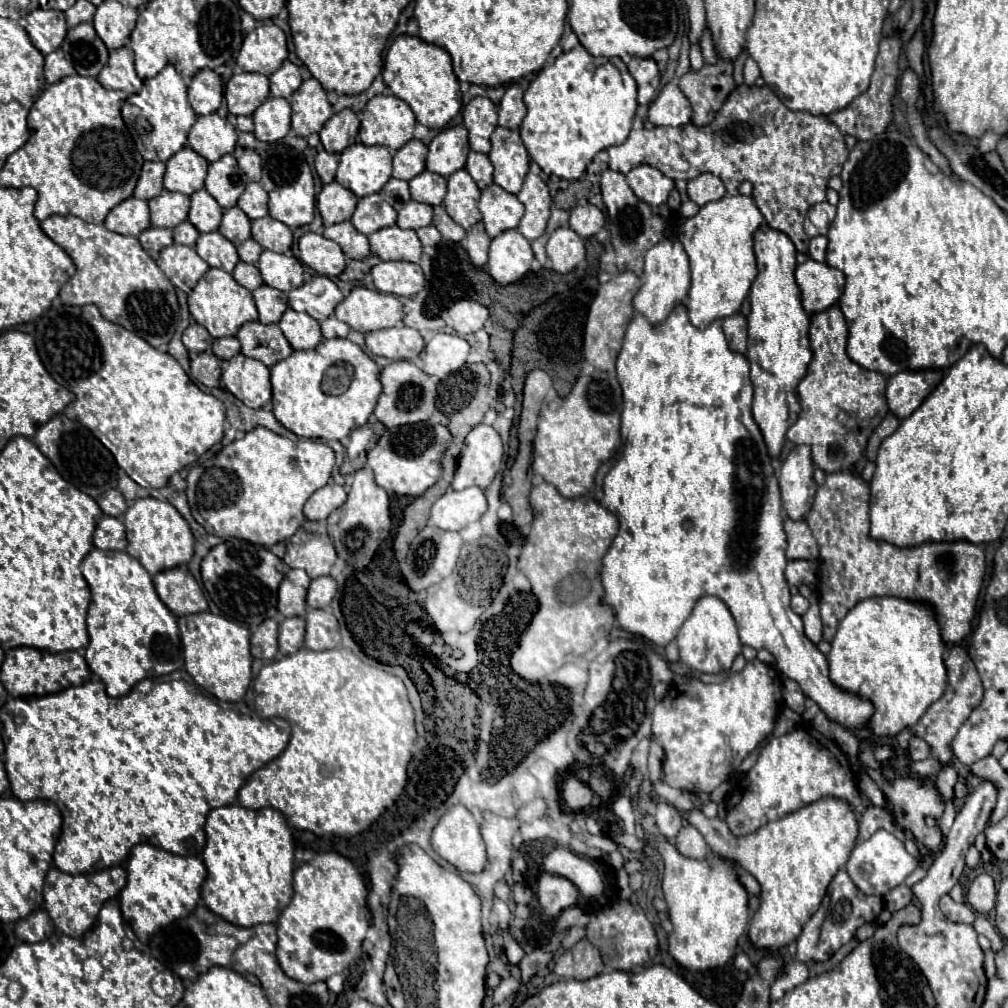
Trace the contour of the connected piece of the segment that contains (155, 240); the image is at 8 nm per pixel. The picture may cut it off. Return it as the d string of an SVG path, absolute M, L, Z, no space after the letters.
M150 227L138 239L146 251L162 251L164 247L172 245L172 229Z

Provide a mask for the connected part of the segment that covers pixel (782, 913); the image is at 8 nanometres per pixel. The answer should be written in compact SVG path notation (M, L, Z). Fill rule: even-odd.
M820 799L746 837L734 837L724 821L708 819L702 811L680 811L680 815L702 833L714 855L734 861L760 883L760 907L750 919L748 937L754 947L768 951L796 941L802 925L822 903L828 883L846 865L858 835L856 813L842 799Z

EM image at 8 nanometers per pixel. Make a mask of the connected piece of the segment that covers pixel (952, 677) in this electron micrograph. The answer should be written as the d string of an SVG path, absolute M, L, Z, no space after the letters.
M954 645L948 655L946 655L946 673L948 673L948 687L944 691L944 695L940 697L940 701L932 703L930 709L924 713L924 717L912 727L912 735L924 739L930 749L932 749L932 757L936 761L940 761L942 765L952 765L952 739L958 733L960 725L966 721L966 717L972 713L972 709L982 701L982 681L976 673L976 667L972 663L972 659L968 657L966 649L960 645Z

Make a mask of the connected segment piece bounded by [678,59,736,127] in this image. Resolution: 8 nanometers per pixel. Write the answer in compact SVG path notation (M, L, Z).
M718 59L716 65L704 65L696 73L686 73L678 81L682 93L692 105L692 123L708 125L726 97L736 89L732 79L732 65Z

